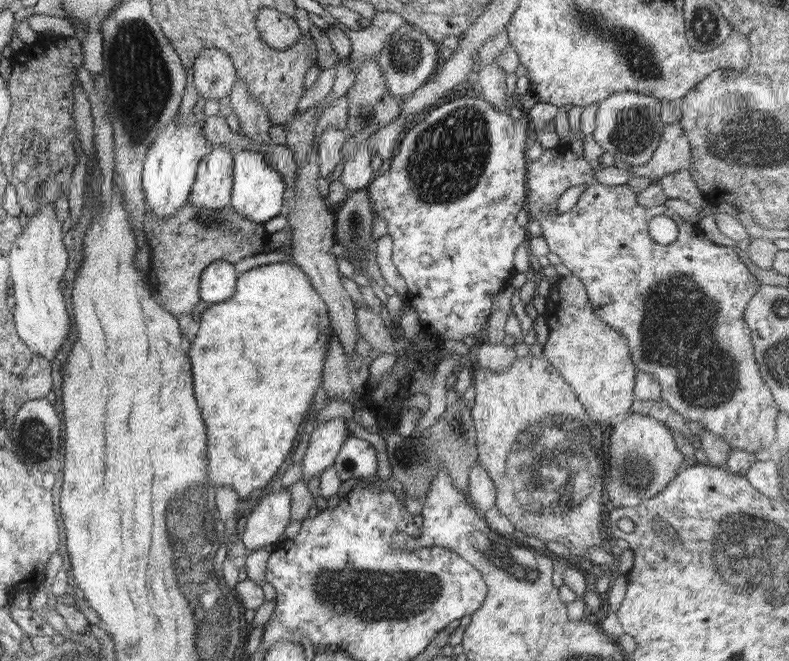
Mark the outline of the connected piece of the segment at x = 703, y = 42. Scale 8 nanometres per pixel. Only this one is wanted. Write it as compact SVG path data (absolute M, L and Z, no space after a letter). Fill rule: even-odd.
M683 10L685 36L689 46L698 52L712 51L724 44L733 27L721 10Z

